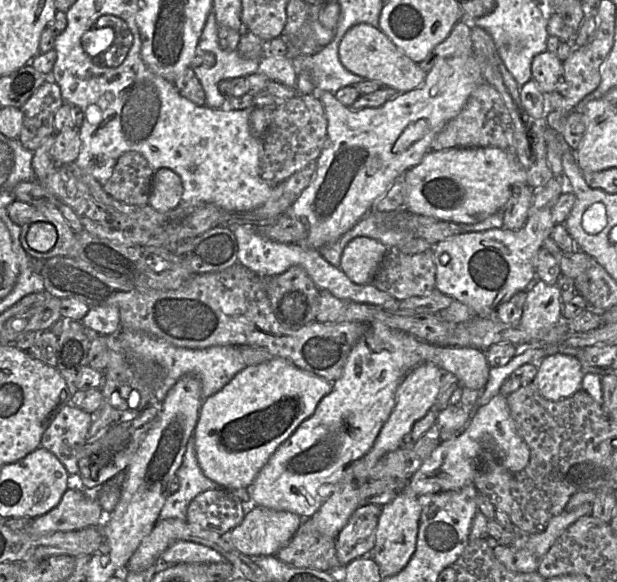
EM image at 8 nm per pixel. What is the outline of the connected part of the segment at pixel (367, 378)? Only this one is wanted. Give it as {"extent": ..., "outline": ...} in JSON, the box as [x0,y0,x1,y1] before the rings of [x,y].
{"extent":[247,323,491,519],"outline":[[[371,323],[366,334],[351,349],[341,377],[333,381],[331,392],[320,400],[314,413],[275,450],[247,488],[251,505],[292,512],[303,519],[311,517],[336,489],[336,485],[344,479],[345,471],[367,454],[374,445],[394,407],[395,394],[401,381],[414,367],[426,362],[435,364],[443,372],[454,374],[461,387],[479,392],[488,382],[491,368],[485,351],[474,347],[431,345],[383,323]]]}

